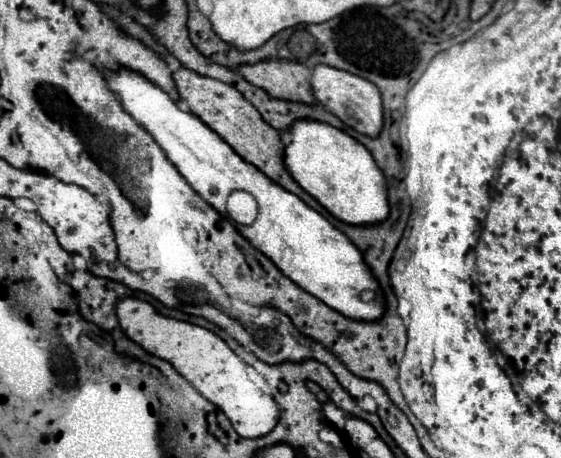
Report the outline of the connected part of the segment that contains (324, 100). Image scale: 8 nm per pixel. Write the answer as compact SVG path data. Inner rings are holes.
M316 64L310 68L310 86L314 92L314 98L330 110L334 116L338 116L346 126L366 134L366 136L378 136L382 130L382 98L378 88L364 80L362 76L350 74L346 70L338 70L326 64Z

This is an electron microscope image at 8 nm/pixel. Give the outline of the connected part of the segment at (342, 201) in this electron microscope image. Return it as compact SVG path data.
M300 118L288 128L292 140L284 146L284 166L292 178L330 214L348 224L376 224L388 216L386 178L372 154L356 138L318 120Z

